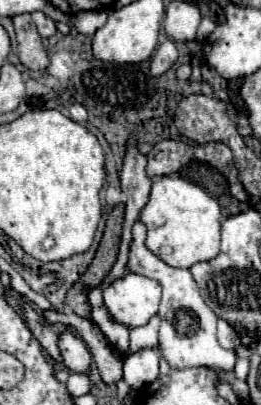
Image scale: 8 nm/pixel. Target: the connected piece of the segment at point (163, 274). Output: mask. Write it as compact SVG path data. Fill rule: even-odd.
M139 221L133 225L133 241L129 247L127 271L155 279L163 287L163 297L161 297L161 307L159 307L159 317L163 319L161 319L157 349L171 369L187 369L187 367L207 367L207 369L227 369L227 371L233 369L235 351L233 349L227 351L219 345L217 317L205 305L191 271L173 269L167 263L163 263L157 255L153 255L145 247L145 225Z

